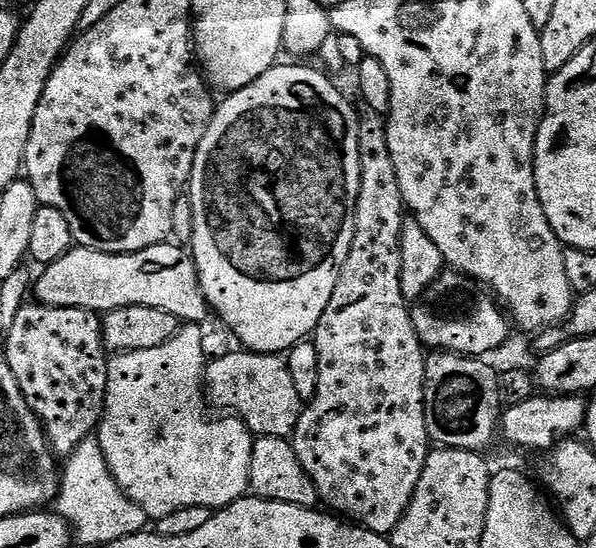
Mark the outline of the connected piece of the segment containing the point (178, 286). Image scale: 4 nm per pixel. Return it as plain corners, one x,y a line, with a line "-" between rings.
162,243
152,245
143,251
134,253
104,253
103,250
93,250
74,247
67,251
55,263
44,266
35,277
35,297
42,305
51,307
75,307
89,309
92,313
104,315
119,307
159,307
159,311
171,311
181,323
201,323
205,316
210,316
211,310
207,299
201,290
197,278
197,268
192,256
185,253
180,244

